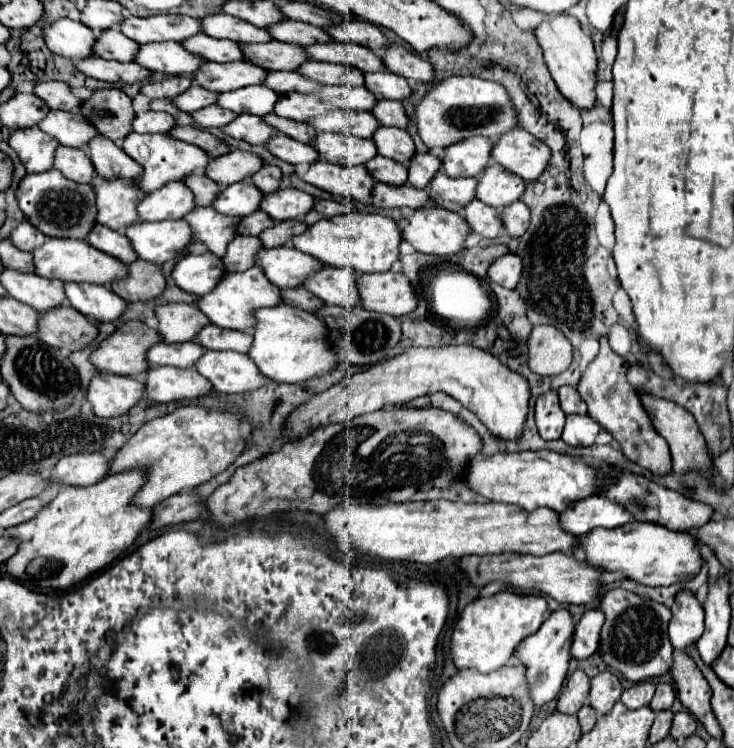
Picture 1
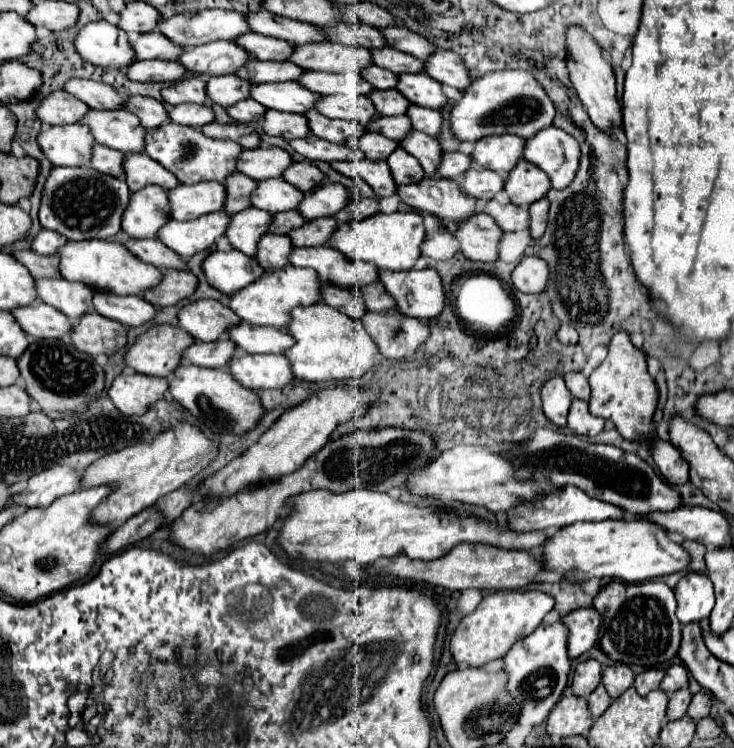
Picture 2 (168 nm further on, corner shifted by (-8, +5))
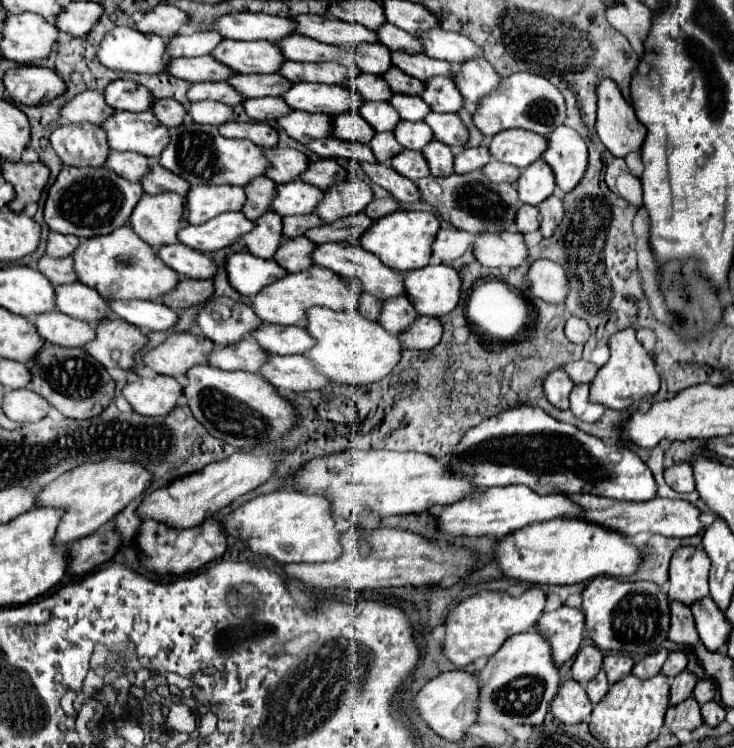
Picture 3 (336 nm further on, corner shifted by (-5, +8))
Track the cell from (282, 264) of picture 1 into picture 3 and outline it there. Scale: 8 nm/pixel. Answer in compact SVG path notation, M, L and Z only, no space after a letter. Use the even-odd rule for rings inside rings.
M331 242L331 244L321 244L311 252L311 260L317 266L329 268L335 274L339 274L345 280L353 280L361 284L361 290L367 294L373 294L375 298L383 300L383 298L391 298L391 296L399 296L405 292L403 286L403 274L391 270L389 266L385 266L383 262L379 262L379 258L375 258L371 252L361 250L361 246L351 244L351 242Z

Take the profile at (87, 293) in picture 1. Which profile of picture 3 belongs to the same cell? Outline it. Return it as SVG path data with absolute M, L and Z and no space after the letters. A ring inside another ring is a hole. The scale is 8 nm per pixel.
M111 300L109 310L143 332L169 330L177 322L177 314L157 300Z

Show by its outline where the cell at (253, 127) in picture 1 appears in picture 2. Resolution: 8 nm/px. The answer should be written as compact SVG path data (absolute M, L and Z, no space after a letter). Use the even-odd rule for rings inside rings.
M266 111L262 119L262 129L268 135L284 137L286 141L308 137L310 127L306 127L306 117L298 113L282 113L282 111Z

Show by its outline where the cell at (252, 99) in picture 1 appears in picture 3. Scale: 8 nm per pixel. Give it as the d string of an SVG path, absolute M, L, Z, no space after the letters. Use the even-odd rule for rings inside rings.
M291 84L281 98L295 110L323 112L329 116L355 110L355 106L361 102L359 94L339 84Z

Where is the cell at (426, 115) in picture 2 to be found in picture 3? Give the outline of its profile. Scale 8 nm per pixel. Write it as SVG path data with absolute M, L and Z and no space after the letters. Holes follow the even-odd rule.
M429 112L423 120L431 130L435 140L447 144L447 146L457 146L463 148L463 144L467 142L469 134L467 128L463 126L461 118L457 114L439 114L439 112Z

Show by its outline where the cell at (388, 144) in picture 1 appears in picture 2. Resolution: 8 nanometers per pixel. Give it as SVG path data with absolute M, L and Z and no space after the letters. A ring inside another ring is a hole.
M412 131L400 143L400 147L406 149L410 155L414 155L420 161L426 175L430 175L430 177L436 175L436 169L438 169L440 159L442 159L442 147L440 147L436 137L430 137L430 135L420 133L420 131Z

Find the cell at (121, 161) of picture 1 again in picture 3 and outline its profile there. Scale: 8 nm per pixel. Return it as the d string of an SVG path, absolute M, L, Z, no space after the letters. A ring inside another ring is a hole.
M151 162L147 174L141 178L141 186L147 194L159 194L159 192L177 192L177 194L187 194L189 184L187 180L179 178L171 170L163 168L159 162Z

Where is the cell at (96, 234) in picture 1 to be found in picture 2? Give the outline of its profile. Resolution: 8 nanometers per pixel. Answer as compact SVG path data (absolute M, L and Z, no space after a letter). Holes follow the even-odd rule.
M122 237L122 241L144 263L150 263L158 269L186 269L188 271L186 261L182 257L178 257L172 249L166 249L166 245L162 245L162 241L158 241L158 239L128 239L128 237Z

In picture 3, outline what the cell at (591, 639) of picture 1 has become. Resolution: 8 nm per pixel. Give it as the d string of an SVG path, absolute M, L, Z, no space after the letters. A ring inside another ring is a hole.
M561 606L553 612L543 614L537 626L539 632L543 632L543 636L551 642L553 662L561 666L569 658L573 658L581 646L585 630L585 614L581 608Z

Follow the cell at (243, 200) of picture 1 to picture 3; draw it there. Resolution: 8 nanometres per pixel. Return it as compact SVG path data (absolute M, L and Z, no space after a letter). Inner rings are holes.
M297 178L287 184L277 184L271 208L279 216L311 214L321 200L323 200L323 192L319 188L305 184L303 180Z

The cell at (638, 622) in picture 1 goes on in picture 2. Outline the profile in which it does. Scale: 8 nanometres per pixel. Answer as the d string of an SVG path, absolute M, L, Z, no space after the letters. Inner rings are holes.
M610 581L604 585L592 601L592 607L600 613L600 649L618 663L654 667L678 653L680 647L680 621L676 617L674 591L662 581L624 583Z

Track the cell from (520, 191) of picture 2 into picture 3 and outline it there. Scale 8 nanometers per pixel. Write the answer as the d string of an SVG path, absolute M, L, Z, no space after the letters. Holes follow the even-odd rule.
M535 160L533 164L529 164L517 180L519 200L525 204L537 206L545 198L549 198L553 190L555 190L555 178L551 168L543 160Z

